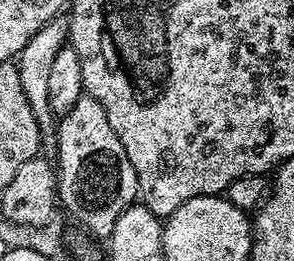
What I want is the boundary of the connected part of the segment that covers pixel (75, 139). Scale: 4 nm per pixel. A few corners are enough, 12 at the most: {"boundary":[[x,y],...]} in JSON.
{"boundary":[[81,95],[55,128],[57,199],[93,238],[138,199],[103,106]]}

